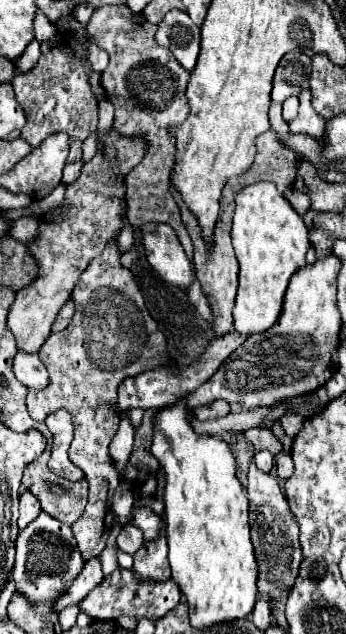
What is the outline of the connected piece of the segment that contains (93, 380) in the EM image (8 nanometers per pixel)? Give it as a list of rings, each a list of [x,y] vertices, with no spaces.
[[[110,242],[104,254],[90,262],[74,286],[72,300],[76,302],[72,324],[62,332],[50,334],[38,352],[50,374],[50,384],[44,390],[28,390],[26,406],[34,420],[44,420],[58,408],[66,408],[72,414],[74,440],[68,456],[88,480],[88,504],[82,516],[72,524],[72,534],[82,558],[90,560],[104,550],[110,536],[112,516],[104,516],[110,510],[112,492],[120,484],[118,470],[108,454],[120,416],[108,404],[116,402],[116,388],[126,376],[136,376],[164,364],[168,354],[166,338],[150,318],[134,274],[120,266],[116,242]]]

